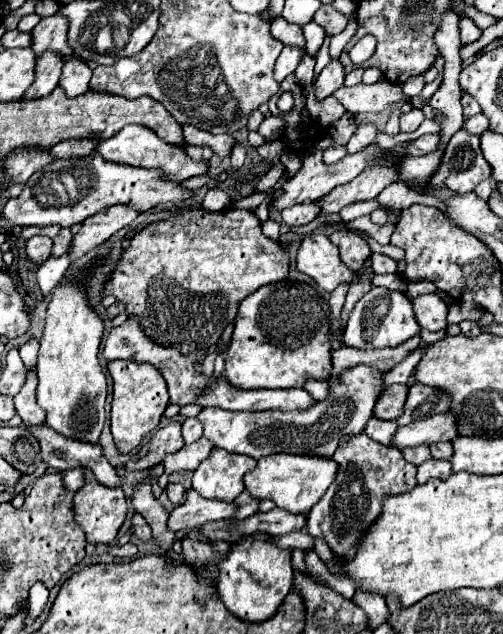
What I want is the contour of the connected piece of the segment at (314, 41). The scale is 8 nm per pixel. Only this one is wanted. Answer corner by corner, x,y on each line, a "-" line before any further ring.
310,22
306,24
304,28
304,36
306,36
306,48
308,48
308,54
316,54
324,42
324,28
318,26
316,22

